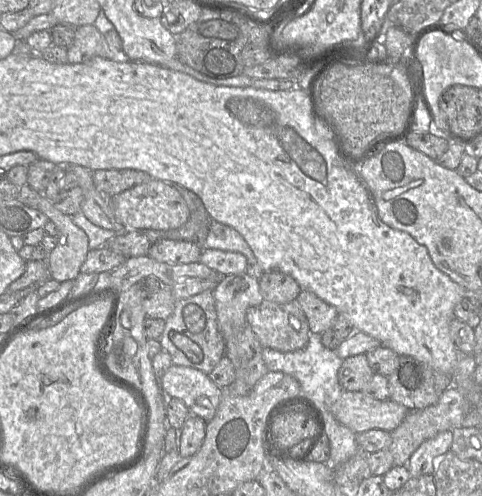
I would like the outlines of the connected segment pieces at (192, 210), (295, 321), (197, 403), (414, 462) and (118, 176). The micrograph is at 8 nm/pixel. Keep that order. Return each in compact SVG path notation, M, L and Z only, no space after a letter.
M171 184L185 200L189 208L189 218L181 227L173 230L139 230L141 231L151 244L160 240L176 240L176 241L191 241L204 246L205 239L208 235L211 221L213 221L202 200L192 191L183 186Z
M264 300L260 305L247 309L246 320L263 348L293 352L305 348L308 344L310 335L308 321L296 300L284 304Z
M173 364L162 376L160 387L166 397L180 399L189 414L206 422L215 416L222 394L222 389L204 372Z
M453 430L440 432L435 437L424 441L406 464L411 477L434 474L437 462L450 450L452 441Z
M124 169L94 171L92 179L100 192L112 198L125 190L149 181L151 177L142 171Z

